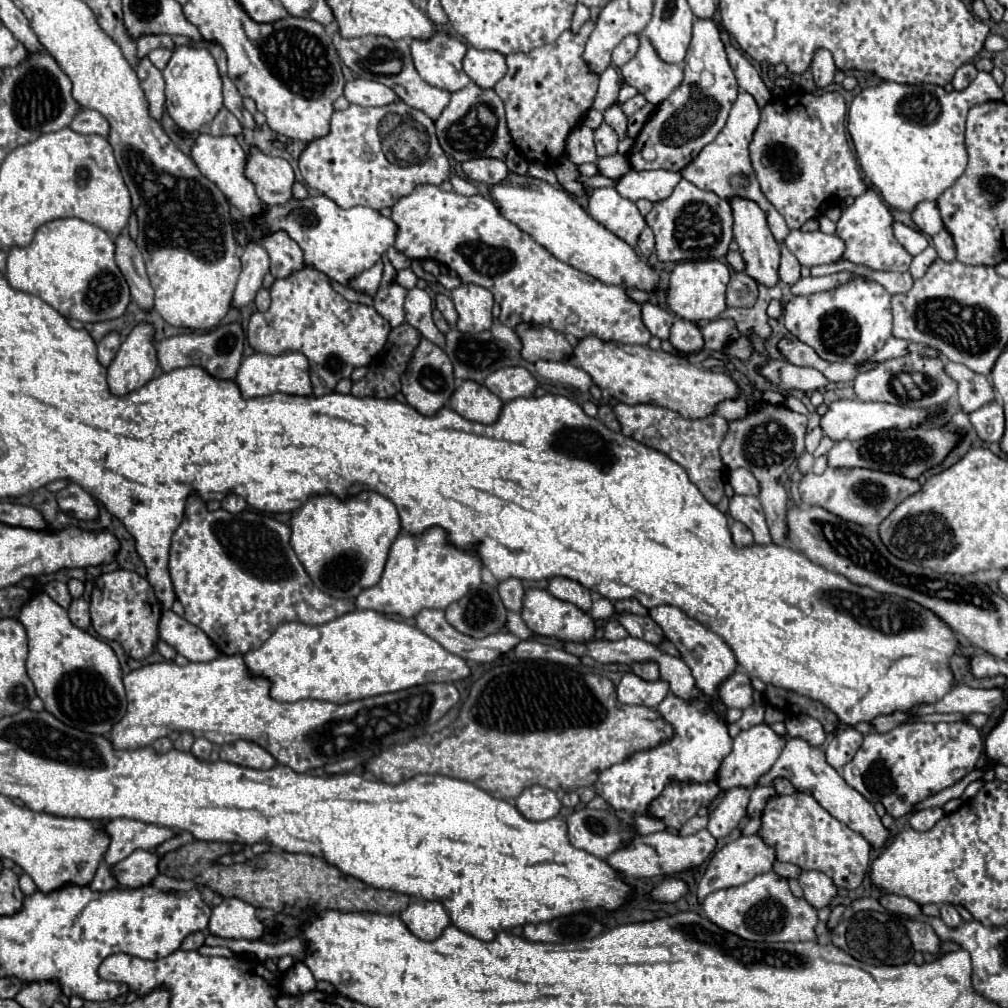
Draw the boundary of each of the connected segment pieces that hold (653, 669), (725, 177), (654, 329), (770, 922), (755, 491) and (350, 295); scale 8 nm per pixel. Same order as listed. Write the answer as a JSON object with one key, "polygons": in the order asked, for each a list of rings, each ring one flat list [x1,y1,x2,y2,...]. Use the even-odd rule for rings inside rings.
{"polygons":[[[645,661,645,663,633,663,631,671,635,675,639,675,645,681,657,681,659,679,659,667,653,661]],[[741,91,737,101,731,107,731,113,729,113,729,119,727,119,723,131,717,135,717,139,713,143,705,145,701,149,697,159,693,163,689,163,685,167,685,171,681,171,681,175,686,178,685,184,696,190,705,189,705,191,713,191,713,193,732,195,734,197,739,195,739,197,745,197,745,199,751,199,751,201,759,203,759,207,763,209,765,217,767,217,767,223,769,223,769,229,771,229,775,241,781,243,789,235,791,229,787,227,787,223,779,215,779,211,761,193,757,177,755,177,751,161,749,161,749,141,753,137,753,131,757,129,757,123,759,123,759,107,757,107,755,99,747,91]],[[653,303,643,305,643,323,651,331,651,335,659,337,661,341,669,339,669,329,671,329,673,321,675,321,673,313,669,313]],[[769,871,751,881,715,891,705,897,703,911,709,921,721,929,739,935,747,941,817,941,817,909,805,899,797,899,787,885,787,879]],[[749,469,729,471,729,483,739,495,759,495,759,483]],[[332,280,331,281,333,289,342,295,347,301,353,303,363,303,365,305,373,305,373,298,365,295,363,293,357,293,354,289,350,287,343,286,342,284]]]}

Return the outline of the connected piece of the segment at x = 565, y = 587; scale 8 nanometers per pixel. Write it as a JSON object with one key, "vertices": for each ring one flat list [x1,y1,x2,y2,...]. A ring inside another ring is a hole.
{"vertices":[[553,577,549,581,549,593,561,601,569,601,569,603,577,605,585,613,589,613,591,603,593,603,589,597,589,589,567,577]]}

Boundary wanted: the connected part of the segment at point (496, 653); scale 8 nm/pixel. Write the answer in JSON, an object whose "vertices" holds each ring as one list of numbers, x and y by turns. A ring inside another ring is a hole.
{"vertices":[[421,609,415,617,415,623,425,635,435,639,449,653,473,663,491,663,521,643,521,639,511,633,487,635,485,639,467,637,445,621,445,613,441,609]]}

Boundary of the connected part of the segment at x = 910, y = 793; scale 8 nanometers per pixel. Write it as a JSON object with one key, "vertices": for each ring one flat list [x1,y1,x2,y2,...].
{"vertices":[[913,723,913,725,899,725,887,733,869,733,865,735,859,751,855,757,841,769,843,779,847,785,857,789,867,801,871,803,883,803,889,815,895,819,907,815,915,803,923,801,929,795,935,795,957,781,961,781,967,773,971,773,981,757,983,751,983,739,979,735,979,729,971,723]]}

